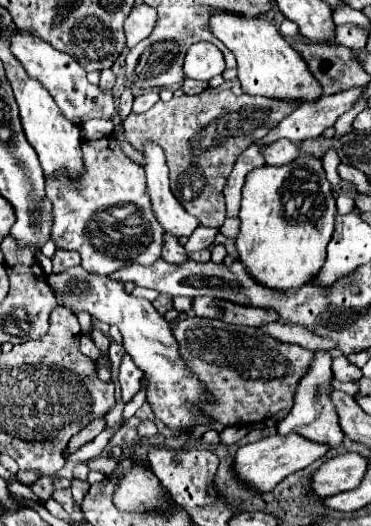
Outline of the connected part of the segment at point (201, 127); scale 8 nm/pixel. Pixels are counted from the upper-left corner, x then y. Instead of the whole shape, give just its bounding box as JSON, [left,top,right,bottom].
[122,81,300,229]

